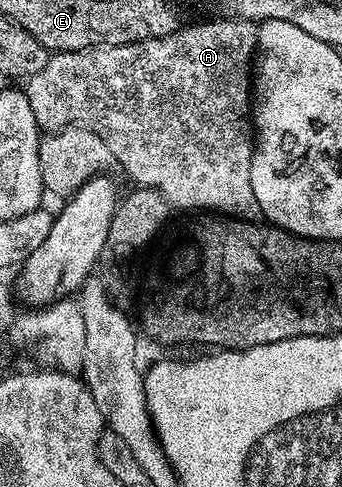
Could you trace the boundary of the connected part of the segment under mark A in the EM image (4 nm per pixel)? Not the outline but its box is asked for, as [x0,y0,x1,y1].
[24,19,262,221]

